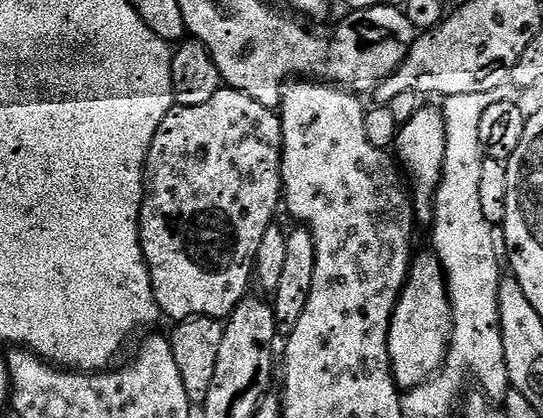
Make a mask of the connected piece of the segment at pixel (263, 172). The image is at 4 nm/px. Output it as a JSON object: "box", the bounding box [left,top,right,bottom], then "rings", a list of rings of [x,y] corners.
{"box":[140,87,284,322],"rings":[[[222,87],[207,103],[198,103],[198,107],[176,105],[168,112],[166,119],[162,119],[158,131],[154,131],[154,139],[150,143],[150,151],[144,164],[144,202],[140,208],[140,246],[144,261],[150,271],[154,299],[158,303],[161,314],[165,318],[169,317],[169,322],[188,321],[191,317],[227,319],[238,307],[238,303],[244,300],[249,292],[248,281],[250,285],[254,277],[254,262],[258,247],[262,243],[262,235],[266,235],[266,231],[274,223],[275,217],[272,216],[275,215],[276,208],[281,208],[282,205],[284,184],[280,160],[283,158],[284,144],[279,112],[262,107],[262,103],[250,99],[250,95],[237,89]]]}

